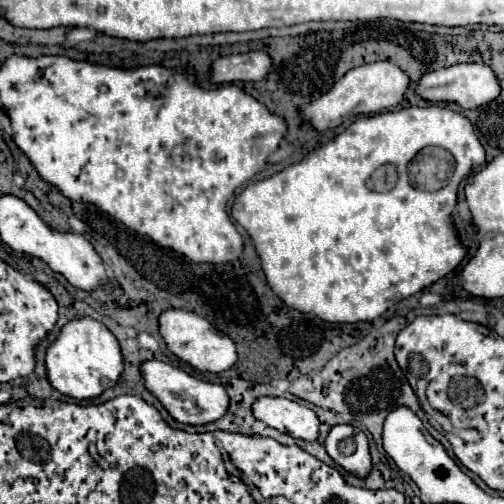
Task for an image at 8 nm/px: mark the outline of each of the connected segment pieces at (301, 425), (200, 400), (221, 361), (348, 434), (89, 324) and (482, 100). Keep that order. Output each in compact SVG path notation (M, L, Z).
M257 398L251 406L253 416L267 426L291 434L299 440L315 440L319 436L319 420L315 412L287 398Z
M145 360L141 362L141 376L145 382L145 388L157 396L157 400L165 406L165 410L183 424L207 424L213 422L217 418L221 418L227 412L229 406L229 396L225 392L223 386L219 384L211 384L211 382L203 382L199 378L193 378L189 374L185 374L183 370L165 364L161 360Z
M169 308L163 310L159 316L159 332L167 344L167 348L183 362L191 364L199 372L223 372L231 368L237 360L235 344L229 336L219 332L207 318L195 314L195 312L185 312L179 308Z
M351 424L333 426L325 438L325 450L347 472L365 476L371 470L367 436L357 432Z
M89 316L77 318L67 322L47 348L45 368L47 380L61 394L67 394L77 400L93 398L99 396L105 388L117 384L121 376L121 348L117 344L117 338L109 332L105 324Z
M455 64L449 68L441 68L435 72L429 72L419 78L417 96L429 102L455 102L461 108L479 108L491 102L493 98L499 96L499 82L493 74L493 70L485 64Z

